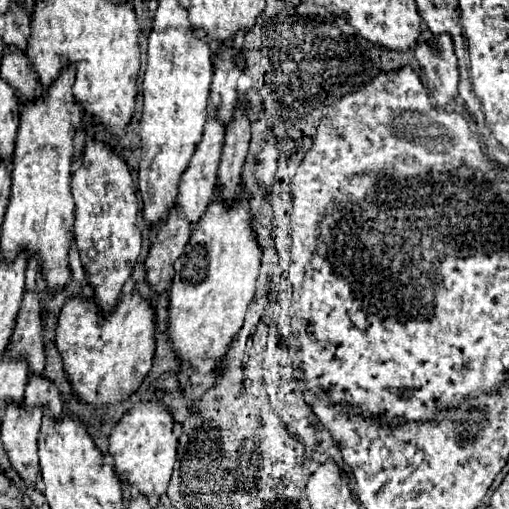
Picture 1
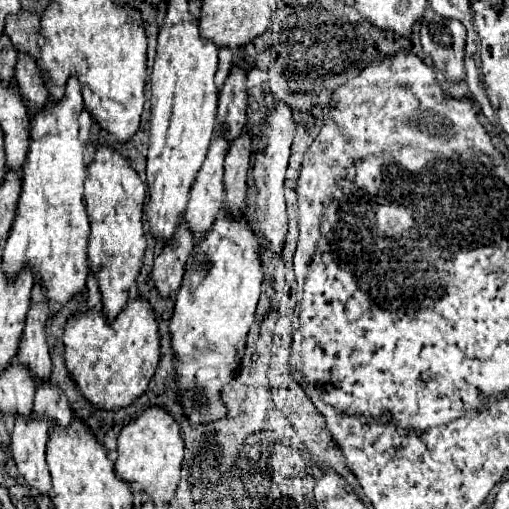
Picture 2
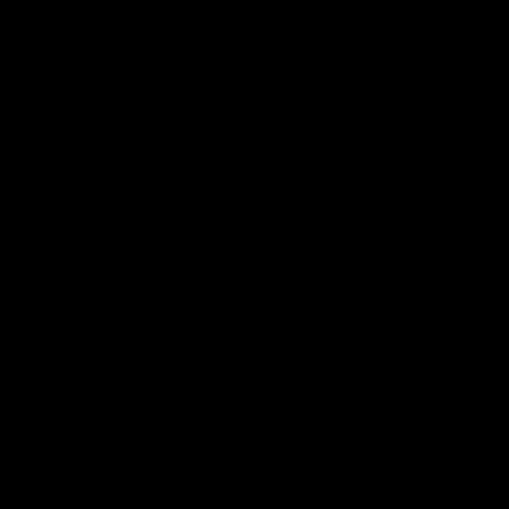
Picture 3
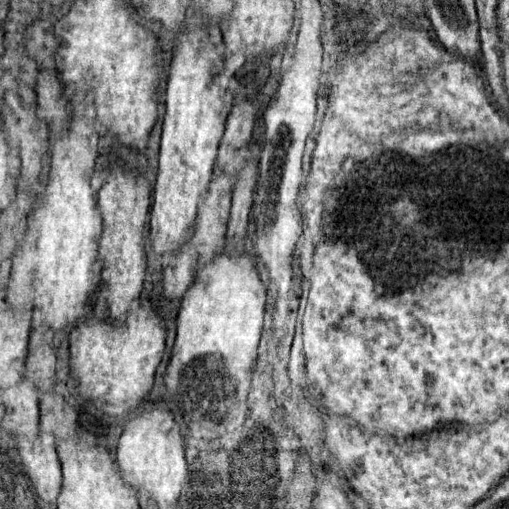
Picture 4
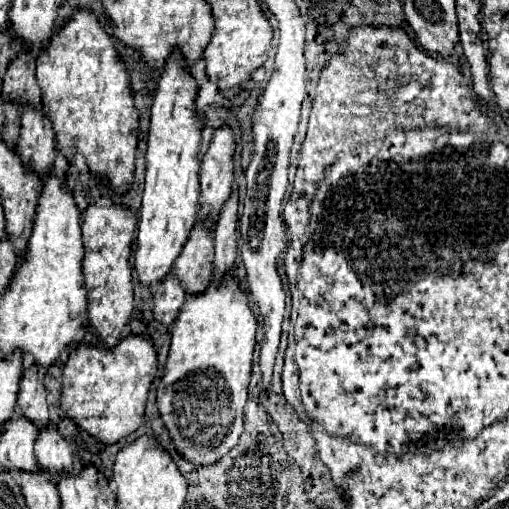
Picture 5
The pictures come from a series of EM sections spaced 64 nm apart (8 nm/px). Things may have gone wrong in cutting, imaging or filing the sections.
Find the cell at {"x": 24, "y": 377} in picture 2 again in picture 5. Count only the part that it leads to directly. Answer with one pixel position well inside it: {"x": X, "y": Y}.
{"x": 16, "y": 451}

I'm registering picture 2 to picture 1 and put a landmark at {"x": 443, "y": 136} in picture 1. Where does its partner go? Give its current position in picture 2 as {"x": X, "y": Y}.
{"x": 452, "y": 131}

